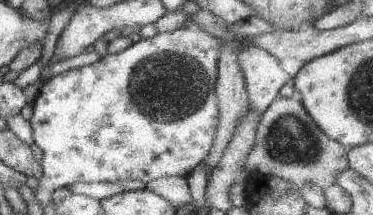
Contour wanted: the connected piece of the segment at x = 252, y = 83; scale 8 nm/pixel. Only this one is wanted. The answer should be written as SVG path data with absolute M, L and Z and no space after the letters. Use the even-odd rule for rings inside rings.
M248 46L246 49L240 50L238 63L240 63L240 69L242 69L246 81L249 109L261 116L269 105L279 97L278 92L289 79L288 72L282 68L277 57L256 46Z

